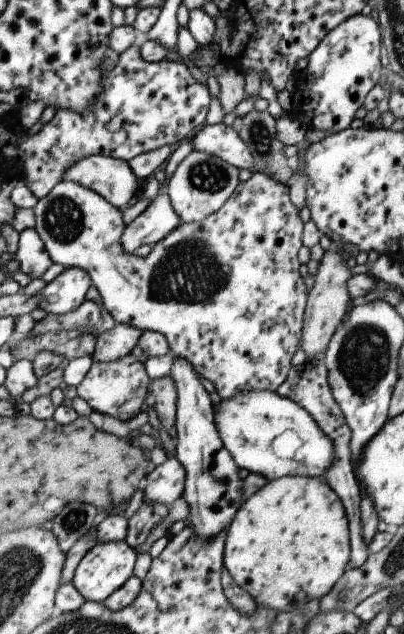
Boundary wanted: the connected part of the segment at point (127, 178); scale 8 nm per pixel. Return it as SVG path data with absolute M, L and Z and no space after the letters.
M102 155L82 157L64 171L61 181L72 181L94 191L121 213L129 208L128 201L142 186L126 162Z

